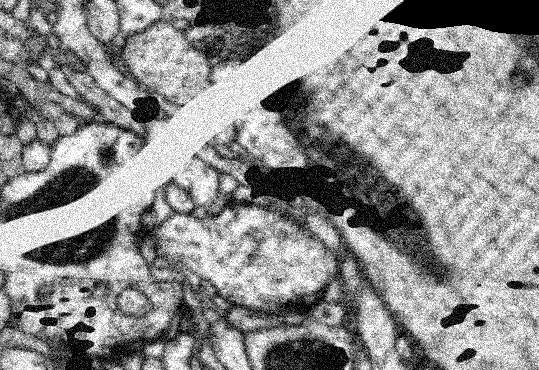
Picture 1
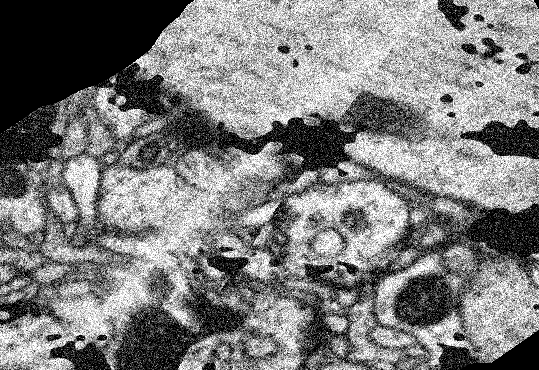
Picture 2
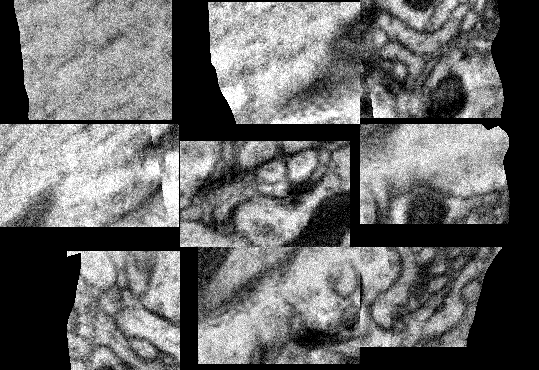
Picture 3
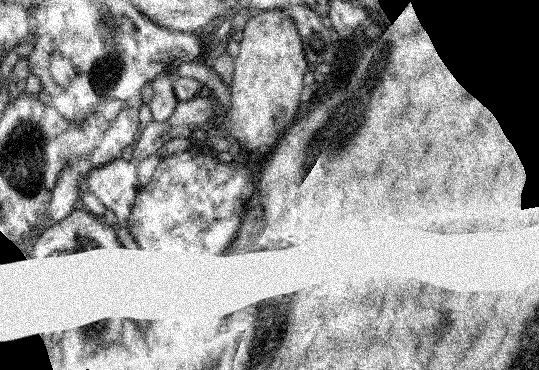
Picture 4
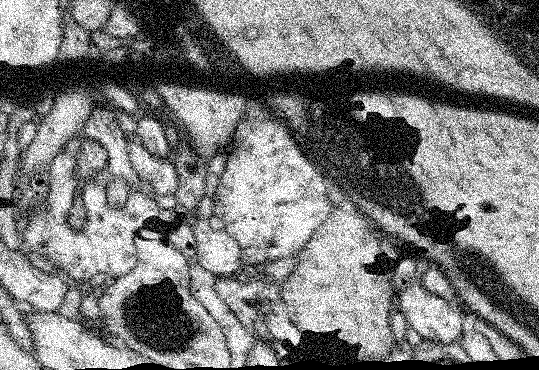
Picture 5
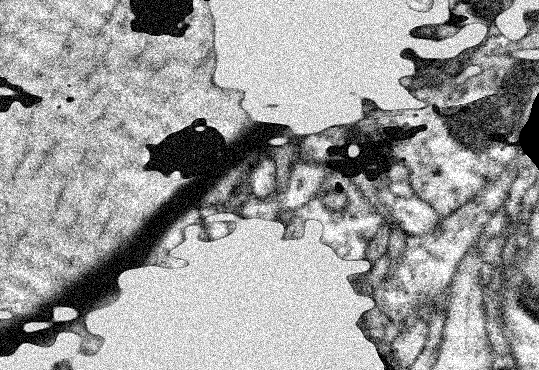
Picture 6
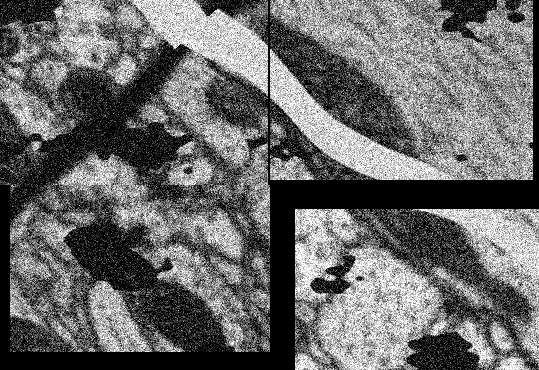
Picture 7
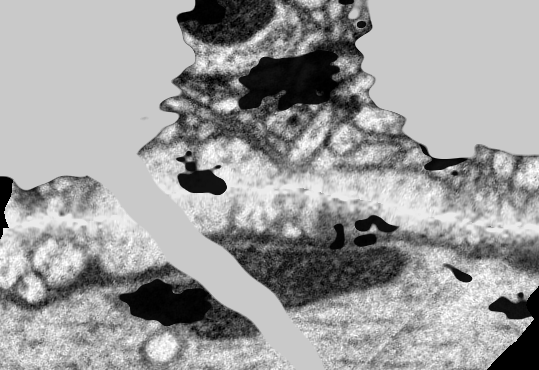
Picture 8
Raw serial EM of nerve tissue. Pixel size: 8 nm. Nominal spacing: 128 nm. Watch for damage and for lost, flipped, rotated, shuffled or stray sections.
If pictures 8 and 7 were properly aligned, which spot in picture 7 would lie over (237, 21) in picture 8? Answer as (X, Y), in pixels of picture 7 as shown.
(177, 306)

